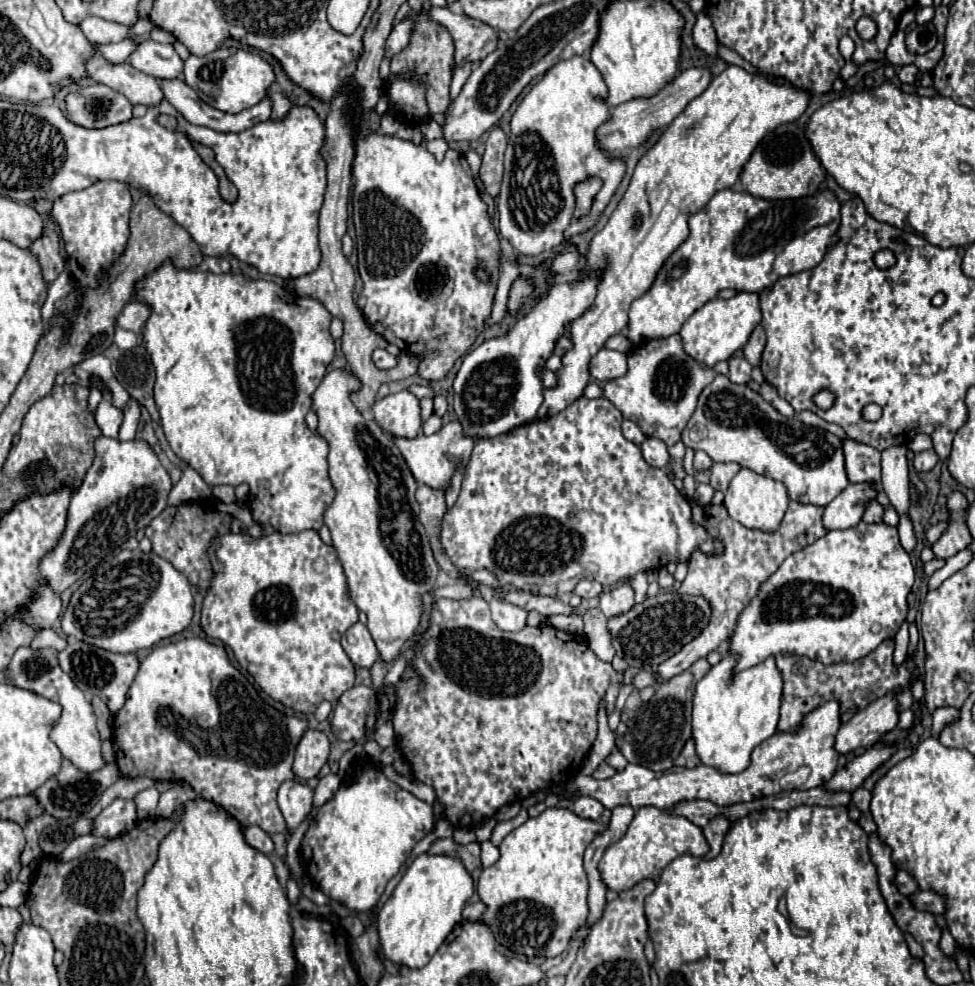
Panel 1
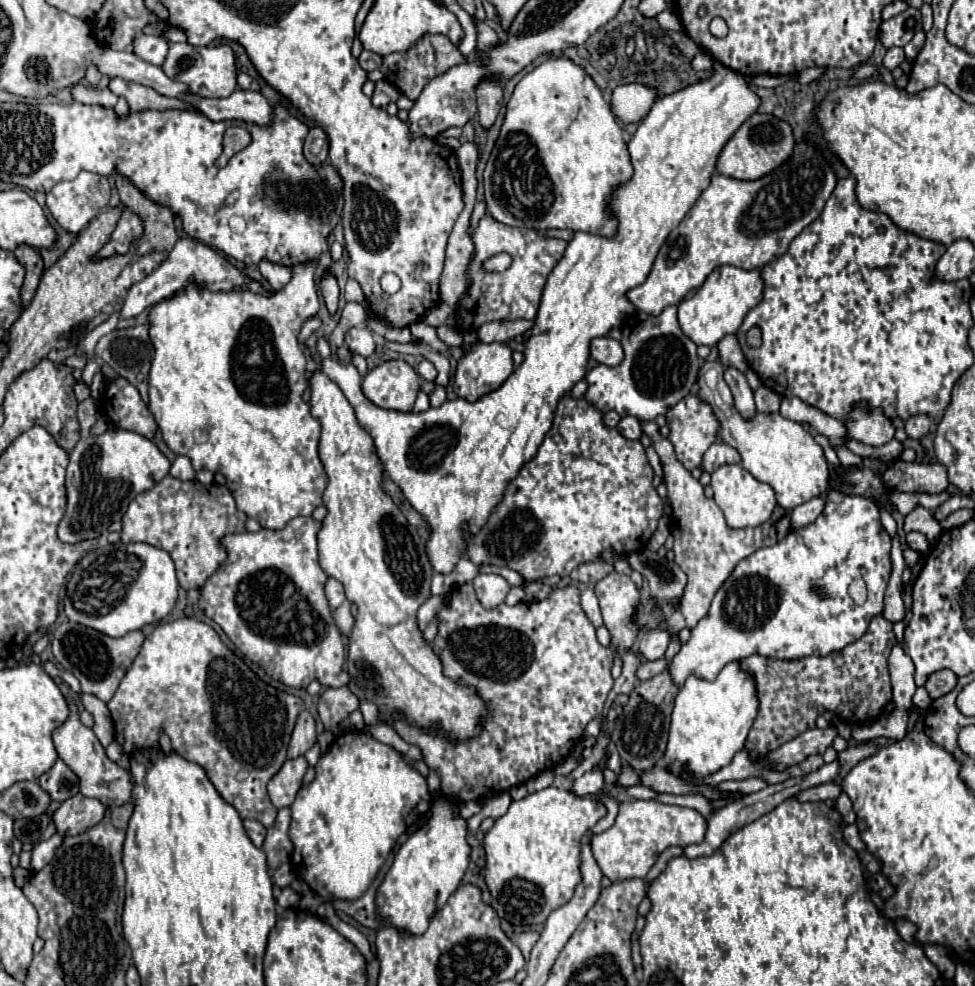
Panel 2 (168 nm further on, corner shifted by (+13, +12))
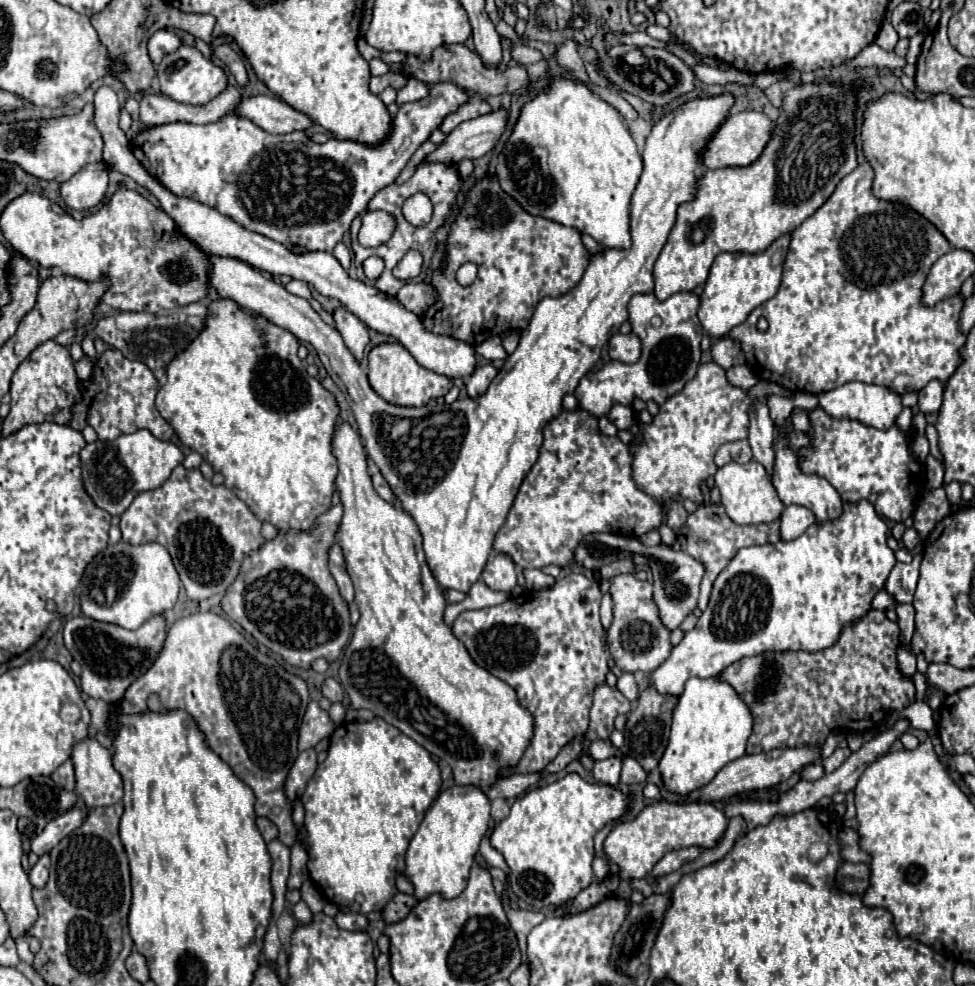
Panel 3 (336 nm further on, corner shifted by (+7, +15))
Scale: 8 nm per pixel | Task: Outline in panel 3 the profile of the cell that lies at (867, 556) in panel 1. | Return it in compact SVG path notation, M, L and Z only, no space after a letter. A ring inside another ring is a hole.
M860 500L844 502L840 518L816 522L796 540L742 548L716 578L708 608L702 612L698 624L684 634L670 658L650 674L650 684L660 694L680 696L688 678L718 676L728 664L748 656L768 650L804 650L814 654L834 646L846 626L870 612L872 598L886 586L888 574L896 564L896 556L888 548L888 532L886 522L874 506L868 500Z

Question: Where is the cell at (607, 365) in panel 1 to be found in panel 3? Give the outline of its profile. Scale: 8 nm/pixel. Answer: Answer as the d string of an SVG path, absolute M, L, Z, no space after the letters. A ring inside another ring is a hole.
M614 334L608 342L608 354L612 360L632 364L640 356L640 340L634 334Z

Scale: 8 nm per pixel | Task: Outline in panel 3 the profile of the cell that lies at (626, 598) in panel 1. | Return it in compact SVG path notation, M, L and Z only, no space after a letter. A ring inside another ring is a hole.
M634 574L616 576L610 584L614 602L614 620L608 630L608 648L616 666L624 672L654 672L670 656L670 632L660 624L656 604L652 600L652 584L638 580Z

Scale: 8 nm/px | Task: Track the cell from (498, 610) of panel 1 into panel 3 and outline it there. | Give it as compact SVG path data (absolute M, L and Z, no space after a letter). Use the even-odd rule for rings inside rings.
M496 554L484 568L482 580L486 582L488 588L498 590L498 592L512 592L516 586L516 566L508 556Z

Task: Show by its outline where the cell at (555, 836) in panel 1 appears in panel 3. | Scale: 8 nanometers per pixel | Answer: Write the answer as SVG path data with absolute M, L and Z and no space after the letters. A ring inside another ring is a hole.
M568 774L552 784L546 784L542 788L530 790L522 798L518 798L510 814L494 826L490 844L504 856L510 874L508 874L508 884L510 890L526 904L534 906L536 910L546 910L560 906L568 900L572 900L580 890L584 890L592 880L592 858L594 858L594 834L608 824L610 820L622 818L626 814L628 806L628 796L624 796L618 788L614 786L604 786L604 784L592 784L580 778L578 774Z

